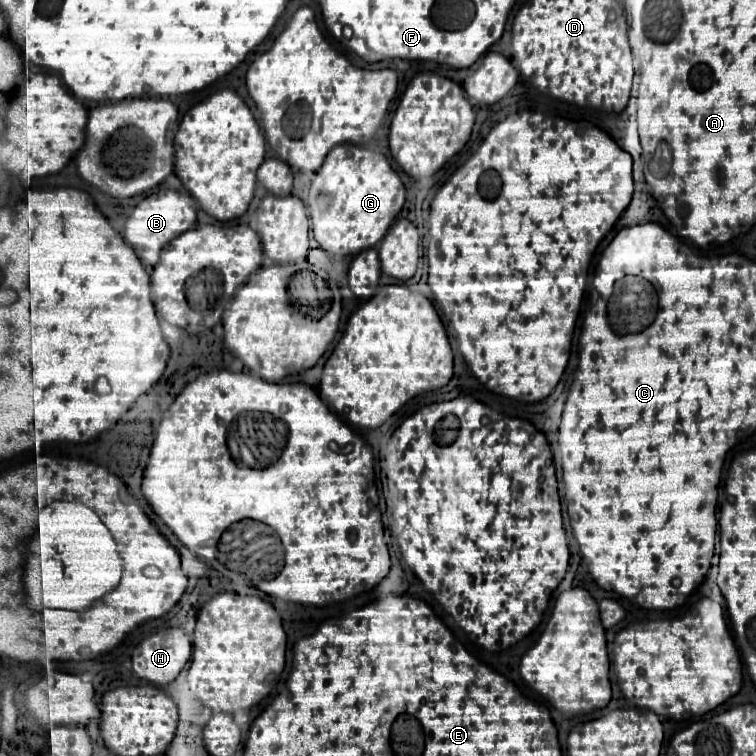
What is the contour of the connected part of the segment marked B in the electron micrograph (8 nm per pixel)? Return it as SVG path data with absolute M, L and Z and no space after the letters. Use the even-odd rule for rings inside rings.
M161 189L149 197L145 197L135 211L131 213L131 217L127 219L125 225L125 241L135 249L137 257L141 259L141 263L151 269L157 261L159 261L159 253L161 249L175 237L179 237L181 233L189 231L195 225L197 213L195 213L195 203L191 199L189 193L185 191L173 191L173 189Z

